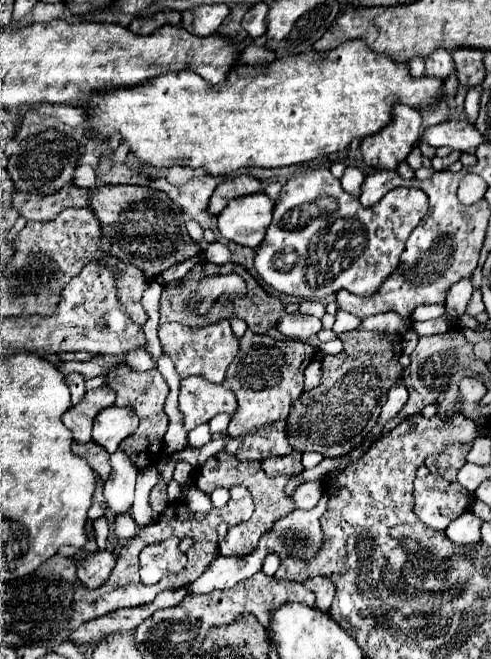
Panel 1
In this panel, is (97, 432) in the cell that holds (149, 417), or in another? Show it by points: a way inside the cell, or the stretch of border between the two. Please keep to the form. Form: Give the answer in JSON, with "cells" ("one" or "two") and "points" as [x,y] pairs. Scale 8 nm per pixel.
{"cells":"two","points":[[115,404],[117,406],[130,406],[136,412],[136,415],[139,417],[138,428],[129,437],[126,437],[120,443],[119,448]]}

